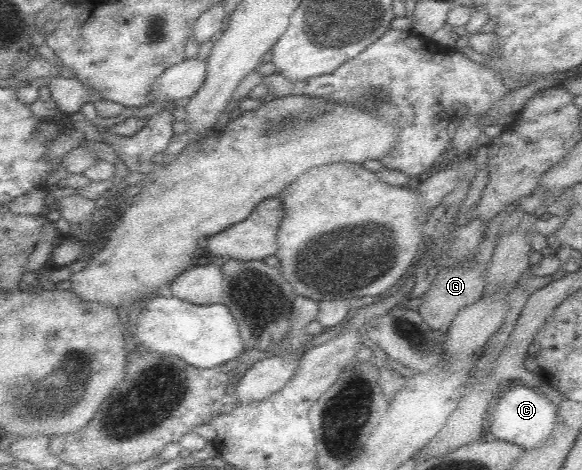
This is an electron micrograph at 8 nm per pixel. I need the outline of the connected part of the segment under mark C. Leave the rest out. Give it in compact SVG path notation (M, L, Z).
M514 382L506 394L491 404L490 408L490 436L529 449L542 444L556 426L556 405L549 401L546 394L539 390Z

